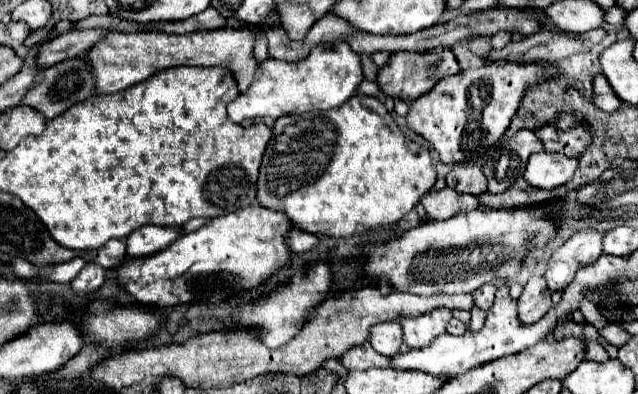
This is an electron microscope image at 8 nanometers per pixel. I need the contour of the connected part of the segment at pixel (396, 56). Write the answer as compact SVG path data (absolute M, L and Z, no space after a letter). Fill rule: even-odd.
M440 48L436 52L394 52L388 58L386 66L380 68L376 84L386 98L398 98L398 100L404 100L410 104L412 100L430 92L438 84L440 78L458 74L458 72L460 72L460 66L458 66L452 50L448 50L448 48Z

